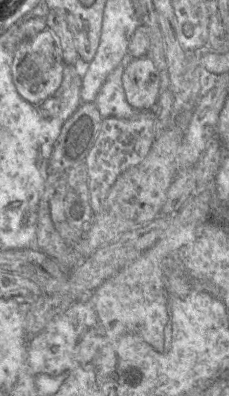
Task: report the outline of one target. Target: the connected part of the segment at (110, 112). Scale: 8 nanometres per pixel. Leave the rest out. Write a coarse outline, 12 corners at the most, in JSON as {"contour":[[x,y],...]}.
{"contour":[[122,63],[95,99],[103,119],[129,119],[138,112],[126,101]]}

